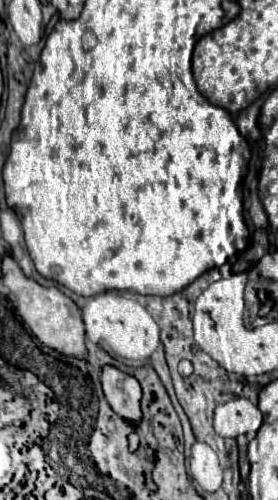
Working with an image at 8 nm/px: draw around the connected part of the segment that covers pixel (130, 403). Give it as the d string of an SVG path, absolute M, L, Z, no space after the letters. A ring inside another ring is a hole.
M105 366L103 368L103 392L109 402L109 406L129 424L137 426L143 420L141 414L141 384L137 378L121 372L115 366Z

